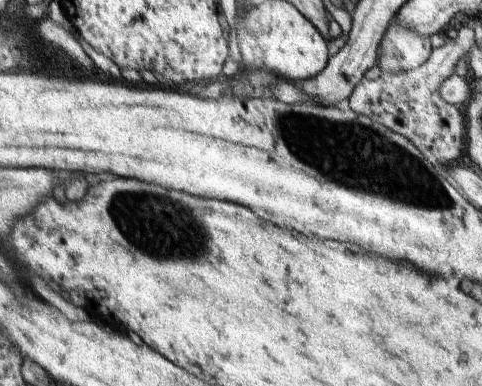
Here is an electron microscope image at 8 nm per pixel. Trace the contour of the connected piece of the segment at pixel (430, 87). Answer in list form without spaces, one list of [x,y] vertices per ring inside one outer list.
[[[448,40],[444,46],[434,48],[428,59],[417,68],[398,73],[388,73],[382,71],[376,79],[362,78],[353,89],[347,103],[348,107],[357,114],[368,116],[373,122],[378,122],[386,126],[397,134],[404,135],[419,150],[423,152],[425,157],[436,158],[438,163],[445,161],[456,161],[462,153],[464,147],[464,134],[466,133],[466,121],[464,119],[463,109],[459,106],[449,104],[441,96],[441,83],[443,84],[452,74],[455,73],[457,61],[466,52],[458,49],[456,42]]]

